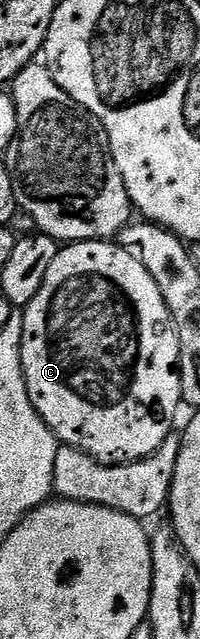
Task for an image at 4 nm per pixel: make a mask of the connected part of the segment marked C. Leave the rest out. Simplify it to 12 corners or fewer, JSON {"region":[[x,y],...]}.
{"region":[[109,240],[58,249],[21,367],[58,443],[151,456],[177,323]]}

